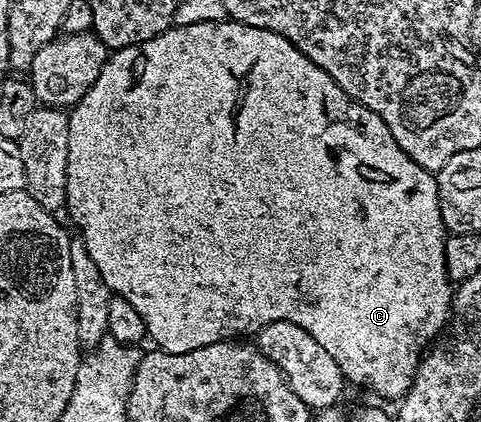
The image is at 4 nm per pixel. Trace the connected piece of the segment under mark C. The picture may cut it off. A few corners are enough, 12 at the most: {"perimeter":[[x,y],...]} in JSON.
{"perimeter":[[173,25],[68,114],[159,349],[298,324],[407,394],[436,175],[290,40]]}

